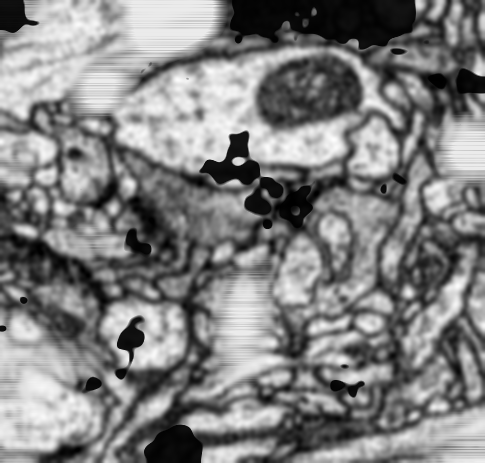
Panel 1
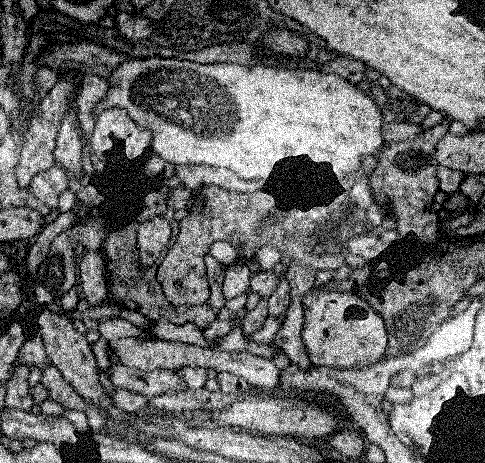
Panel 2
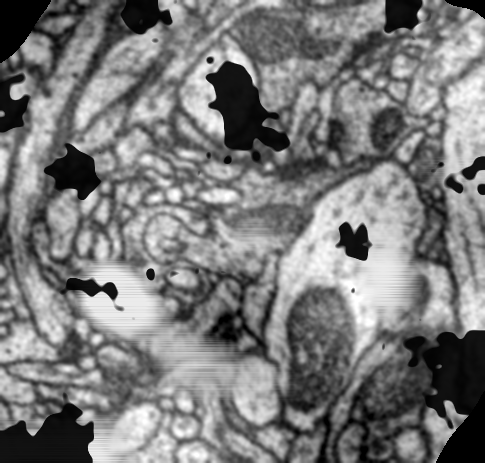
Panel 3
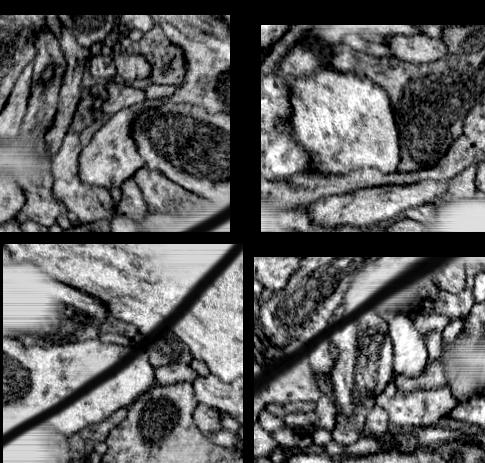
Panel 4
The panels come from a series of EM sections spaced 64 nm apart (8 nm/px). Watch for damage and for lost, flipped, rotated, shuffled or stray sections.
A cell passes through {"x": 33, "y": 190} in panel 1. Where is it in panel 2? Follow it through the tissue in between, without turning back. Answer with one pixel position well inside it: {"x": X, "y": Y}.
{"x": 457, "y": 201}

